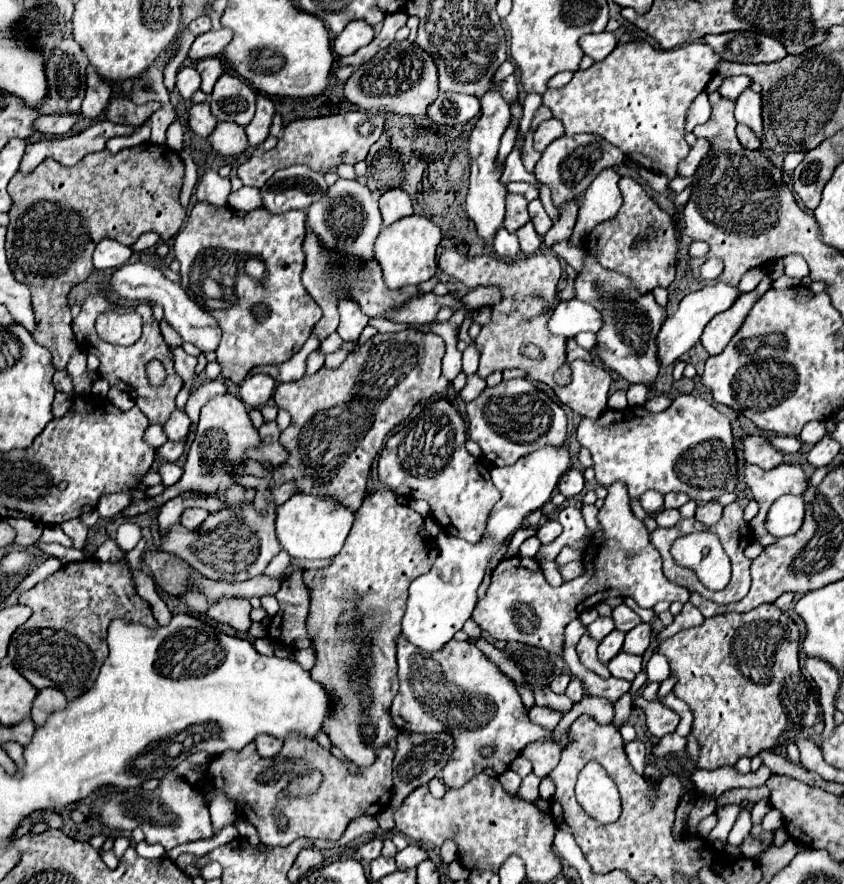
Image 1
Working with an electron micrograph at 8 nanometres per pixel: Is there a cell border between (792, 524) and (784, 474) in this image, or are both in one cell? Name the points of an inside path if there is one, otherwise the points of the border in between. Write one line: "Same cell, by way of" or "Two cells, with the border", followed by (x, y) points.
Two cells, with the border (767, 533), (763, 523), (770, 506), (778, 498), (788, 494), (803, 496)

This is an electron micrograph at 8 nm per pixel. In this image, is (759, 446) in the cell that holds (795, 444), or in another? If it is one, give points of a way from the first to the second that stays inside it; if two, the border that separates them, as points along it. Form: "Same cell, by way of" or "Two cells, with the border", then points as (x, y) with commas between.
Two cells, with the border (768, 435), (771, 444), (775, 448), (777, 448), (777, 450), (780, 450), (781, 452), (786, 454), (787, 457)

